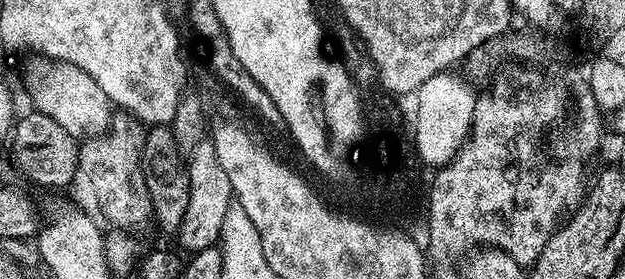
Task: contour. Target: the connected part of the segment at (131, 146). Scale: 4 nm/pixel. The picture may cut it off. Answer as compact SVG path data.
M122 110L111 115L110 127L101 136L83 139L78 150L81 175L90 179L90 188L103 214L120 230L142 228L146 223L151 223L154 215L142 169L142 148L147 131L147 125L138 117Z

